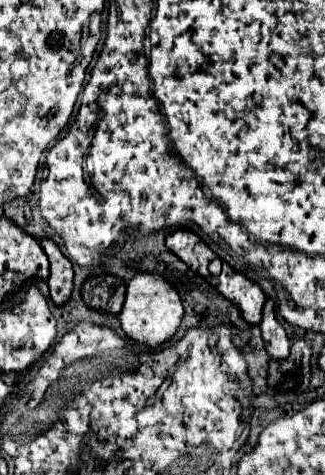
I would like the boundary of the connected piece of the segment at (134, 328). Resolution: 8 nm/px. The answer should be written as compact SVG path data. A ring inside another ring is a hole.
M138 273L130 283L126 291L126 301L120 311L120 325L132 341L138 341L146 347L158 347L164 341L172 339L182 323L184 307L176 293L176 289L160 275L152 273Z

